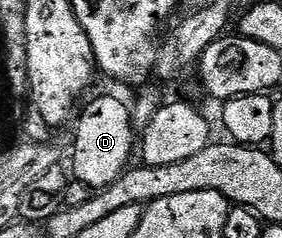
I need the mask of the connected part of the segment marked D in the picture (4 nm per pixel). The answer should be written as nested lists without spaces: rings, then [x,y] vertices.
[[[101,95],[87,103],[84,104],[85,116],[76,120],[77,140],[73,143],[71,175],[76,182],[102,189],[119,181],[130,166],[129,158],[135,155],[135,124],[130,104],[113,95]]]

